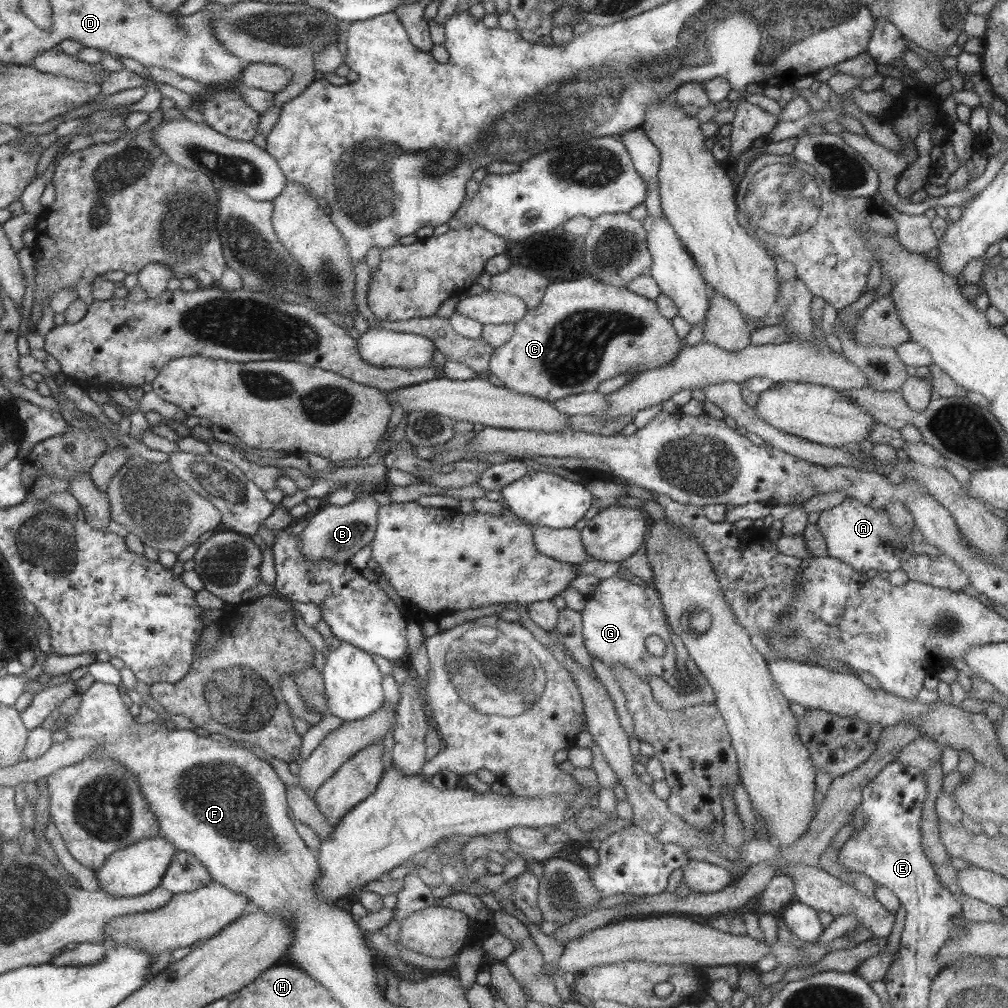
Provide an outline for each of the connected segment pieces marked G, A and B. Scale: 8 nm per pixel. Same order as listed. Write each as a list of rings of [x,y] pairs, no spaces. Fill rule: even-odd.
[[[610,577],[600,580],[597,588],[585,595],[585,599],[585,608],[581,610],[580,616],[582,641],[588,656],[598,658],[609,669],[615,665],[627,667],[639,675],[641,681],[647,682],[651,676],[657,676],[665,683],[671,681],[676,670],[675,648],[669,639],[658,593],[653,588],[643,588],[627,580]],[[651,634],[659,636],[666,644],[662,657],[654,657],[645,650],[643,640]]]
[[[843,497],[833,508],[822,510],[816,524],[825,540],[827,555],[849,564],[855,572],[865,573],[873,569],[889,573],[901,570],[909,581],[952,592],[961,591],[970,584],[967,574],[961,572],[947,554],[924,542],[916,529],[911,534],[905,534],[894,528],[885,509],[874,509],[853,497]]]
[[[360,493],[348,504],[329,505],[316,508],[307,515],[307,526],[297,534],[297,550],[309,562],[347,562],[357,550],[371,543],[375,528],[377,527],[377,511],[379,504],[373,499],[371,493]]]

